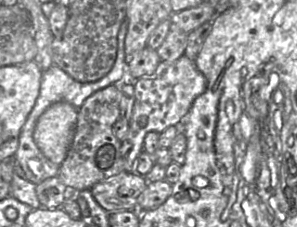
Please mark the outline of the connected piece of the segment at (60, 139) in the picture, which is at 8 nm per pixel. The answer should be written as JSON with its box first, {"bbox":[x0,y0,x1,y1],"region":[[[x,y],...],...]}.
{"bbox":[34,102,78,166],"region":[[[56,102],[39,117],[34,141],[43,155],[61,166],[70,148],[78,109],[67,102]]]}

